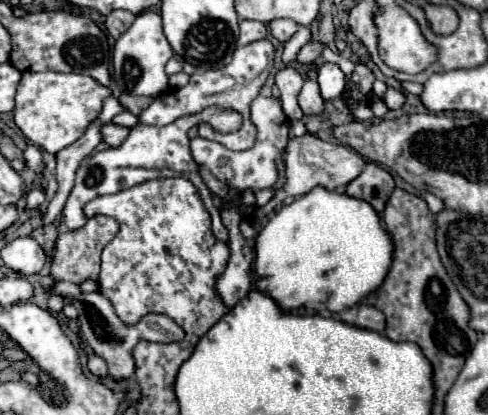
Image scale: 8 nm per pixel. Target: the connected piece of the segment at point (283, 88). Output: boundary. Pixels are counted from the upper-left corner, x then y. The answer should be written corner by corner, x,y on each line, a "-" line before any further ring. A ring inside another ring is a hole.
282,67
274,79
276,79
276,87
280,89
280,101
282,101
282,109
284,109
286,117
290,121
302,119
304,113
298,105
298,93
304,85
302,75
292,67

